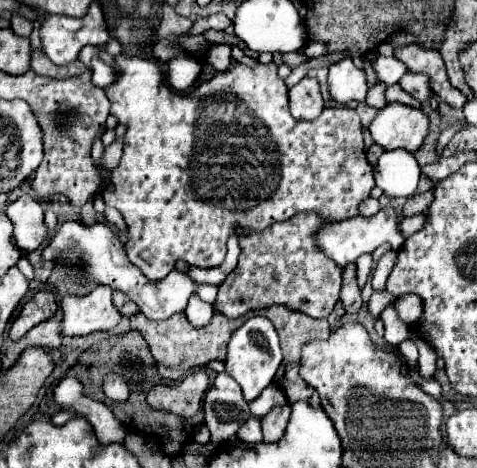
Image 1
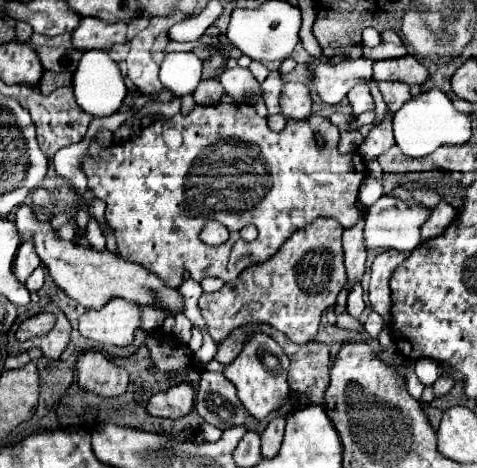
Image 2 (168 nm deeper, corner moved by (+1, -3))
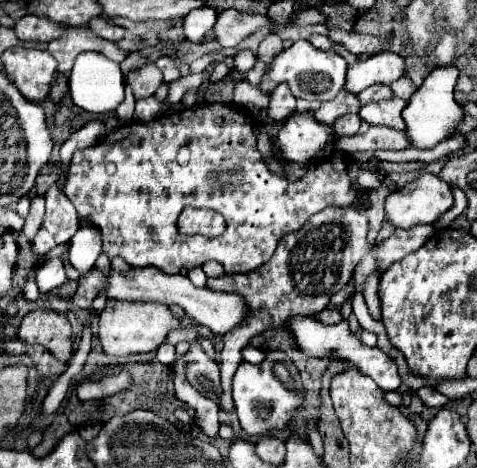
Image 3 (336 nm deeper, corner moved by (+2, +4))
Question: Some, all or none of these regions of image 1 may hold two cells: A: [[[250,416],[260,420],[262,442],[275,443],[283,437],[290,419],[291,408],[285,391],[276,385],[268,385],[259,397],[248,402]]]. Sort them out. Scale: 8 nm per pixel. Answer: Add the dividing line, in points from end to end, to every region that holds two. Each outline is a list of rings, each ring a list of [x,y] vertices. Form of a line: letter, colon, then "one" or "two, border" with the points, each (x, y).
A: two, border (288, 404), (275, 406), (260, 420)

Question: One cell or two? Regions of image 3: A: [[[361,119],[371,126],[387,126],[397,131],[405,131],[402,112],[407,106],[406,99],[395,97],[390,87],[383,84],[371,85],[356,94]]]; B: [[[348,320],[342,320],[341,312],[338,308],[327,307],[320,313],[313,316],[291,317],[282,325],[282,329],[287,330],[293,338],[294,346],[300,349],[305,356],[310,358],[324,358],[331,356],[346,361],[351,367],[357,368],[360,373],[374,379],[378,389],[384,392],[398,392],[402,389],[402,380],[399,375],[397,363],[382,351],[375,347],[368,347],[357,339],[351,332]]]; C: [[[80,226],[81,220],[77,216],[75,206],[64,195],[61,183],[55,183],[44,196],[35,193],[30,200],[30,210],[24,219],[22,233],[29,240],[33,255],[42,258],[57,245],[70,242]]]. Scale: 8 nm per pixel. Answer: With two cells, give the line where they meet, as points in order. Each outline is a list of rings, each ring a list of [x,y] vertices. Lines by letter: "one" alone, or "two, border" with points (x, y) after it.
A: two, border (394, 96), (377, 100), (360, 105)
B: two, border (312, 316), (330, 325), (342, 320)
C: two, border (44, 196), (45, 212), (43, 219), (38, 231), (29, 240)

